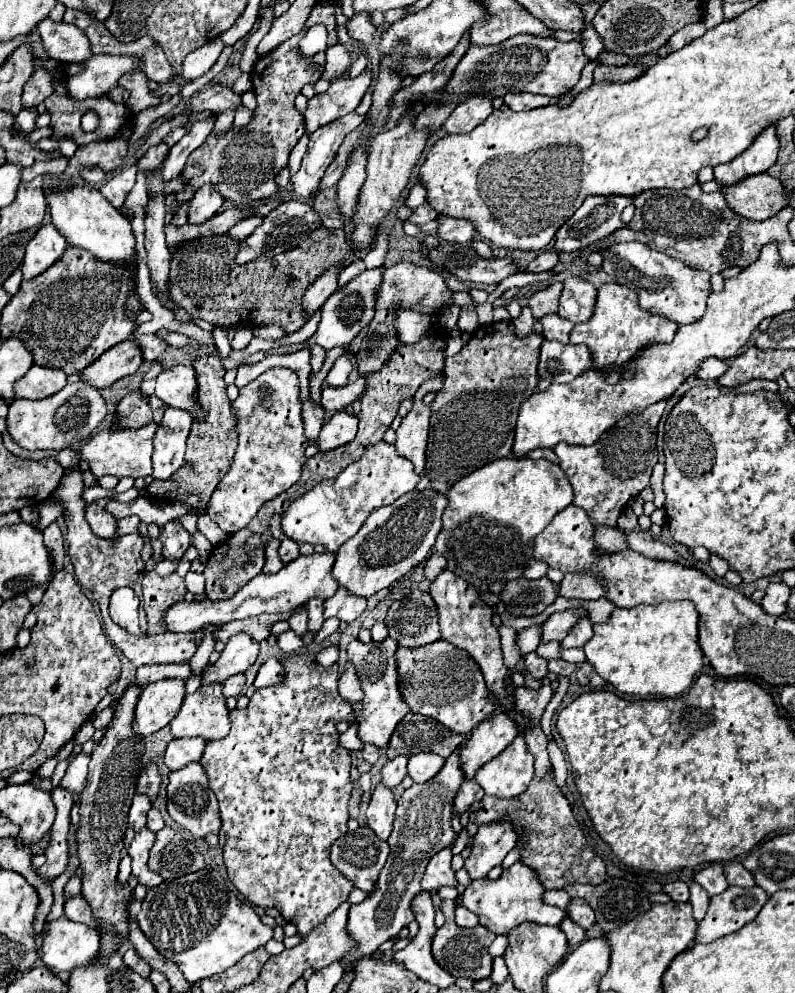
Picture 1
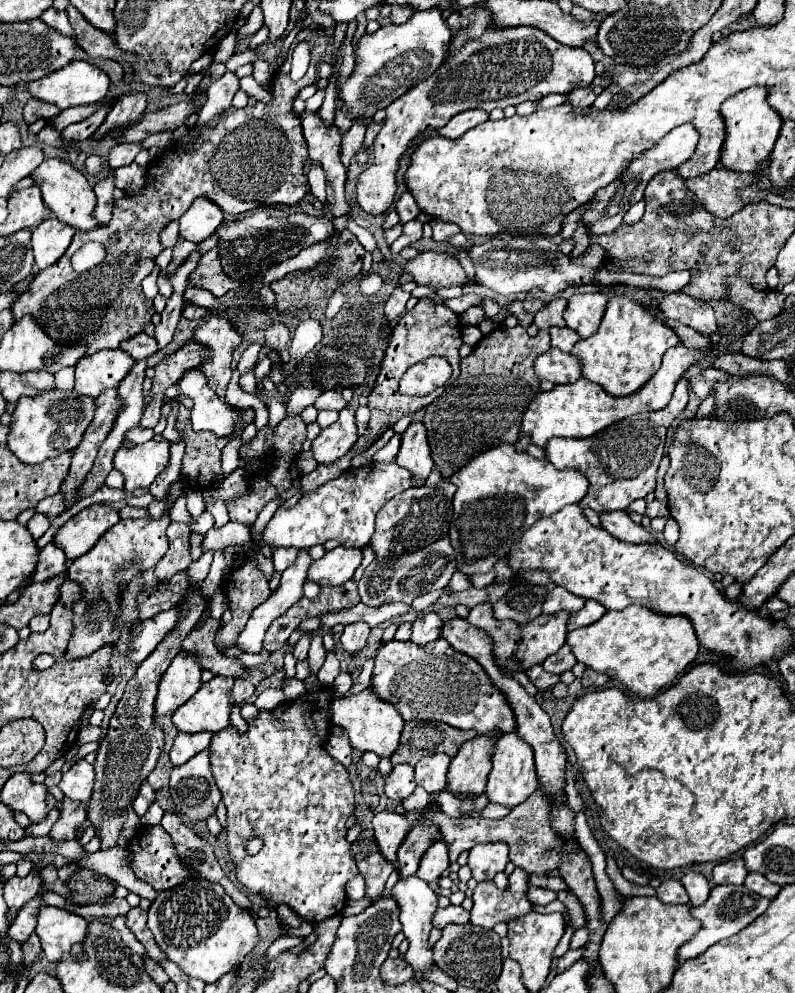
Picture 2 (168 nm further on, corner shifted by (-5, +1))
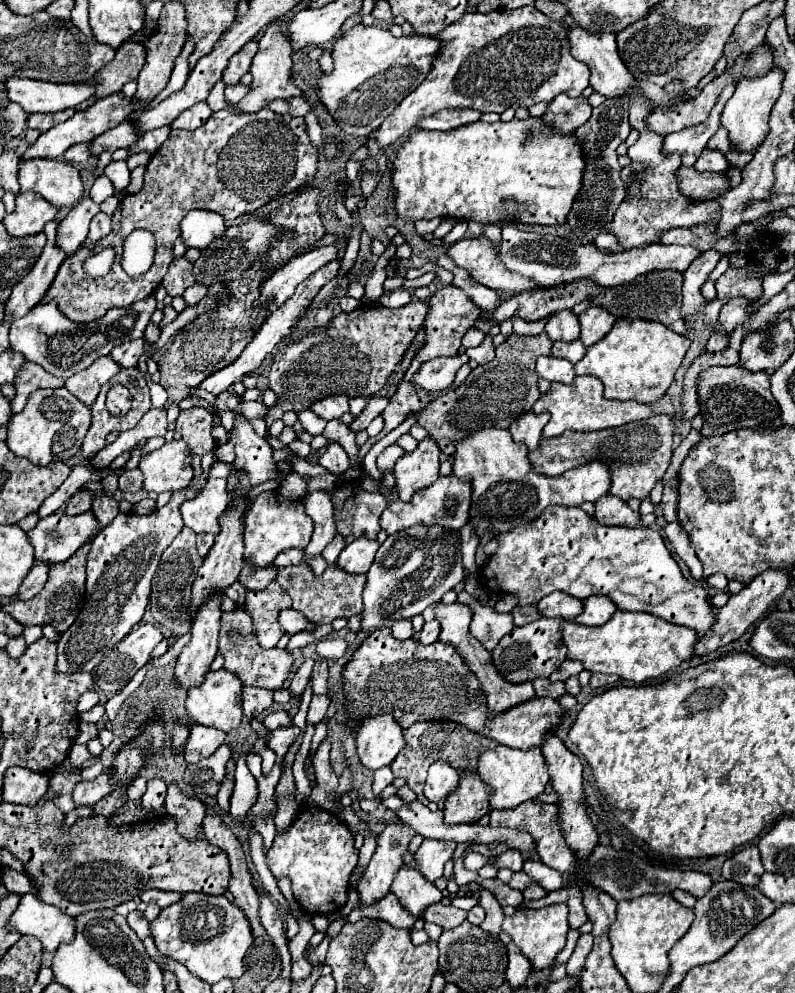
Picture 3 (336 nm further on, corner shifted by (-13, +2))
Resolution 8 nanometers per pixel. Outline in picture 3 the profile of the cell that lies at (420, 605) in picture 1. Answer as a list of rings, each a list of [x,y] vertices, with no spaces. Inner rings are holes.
[[[430,620],[430,622],[424,622],[422,630],[418,632],[418,640],[422,644],[432,644],[438,640],[438,634],[440,634],[440,624],[436,620]]]

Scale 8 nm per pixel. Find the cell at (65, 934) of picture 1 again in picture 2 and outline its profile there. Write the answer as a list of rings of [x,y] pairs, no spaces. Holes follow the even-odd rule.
[[[44,905],[40,907],[36,933],[42,941],[46,959],[58,963],[64,953],[70,953],[74,945],[82,945],[88,937],[88,921],[80,915]]]

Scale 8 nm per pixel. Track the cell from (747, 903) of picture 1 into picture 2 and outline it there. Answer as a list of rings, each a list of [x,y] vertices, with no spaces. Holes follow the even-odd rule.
[[[718,885],[718,887],[714,887],[704,905],[690,909],[692,917],[702,921],[702,931],[698,931],[694,939],[690,939],[686,945],[682,945],[678,959],[684,961],[684,959],[698,957],[710,945],[714,945],[714,943],[718,943],[722,939],[730,939],[732,935],[736,935],[738,931],[748,927],[754,919],[758,919],[768,909],[768,905],[770,905],[770,899],[748,891],[744,885]]]

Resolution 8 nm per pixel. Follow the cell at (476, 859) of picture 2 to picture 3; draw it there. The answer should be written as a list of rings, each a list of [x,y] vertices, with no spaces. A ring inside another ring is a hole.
[[[508,850],[502,856],[496,856],[496,868],[508,868],[512,872],[520,872],[524,866],[524,856],[518,850]]]

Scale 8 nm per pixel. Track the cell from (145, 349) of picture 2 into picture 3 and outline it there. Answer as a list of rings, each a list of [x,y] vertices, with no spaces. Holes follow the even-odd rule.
[[[144,340],[140,342],[126,342],[116,346],[108,356],[122,368],[134,368],[138,364],[138,358],[144,350]]]

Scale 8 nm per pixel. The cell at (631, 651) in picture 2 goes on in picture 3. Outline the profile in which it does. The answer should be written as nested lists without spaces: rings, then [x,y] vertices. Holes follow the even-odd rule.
[[[618,610],[610,622],[598,628],[590,628],[576,622],[562,624],[562,640],[568,648],[566,658],[580,660],[584,670],[588,672],[602,672],[602,674],[616,674],[624,680],[644,682],[666,674],[668,670],[676,668],[680,662],[690,658],[696,632],[678,624],[670,624],[654,614],[648,612],[622,612]]]

